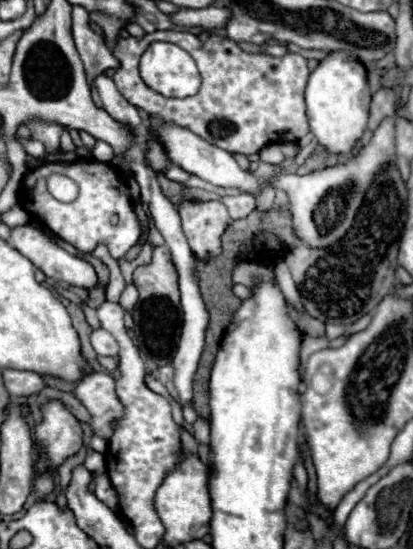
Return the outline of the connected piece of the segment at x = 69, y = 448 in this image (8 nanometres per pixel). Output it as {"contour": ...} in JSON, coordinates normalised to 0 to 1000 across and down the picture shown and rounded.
{"contour":[[[145,729],[107,736],[102,758],[107,765],[82,780],[82,805],[126,849],[145,849],[194,820],[184,812],[184,761]]]}

